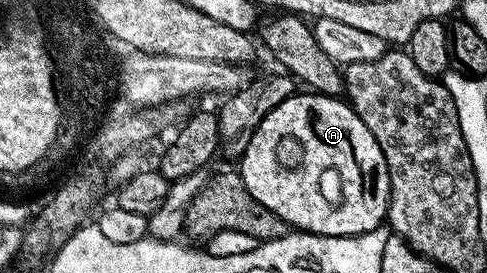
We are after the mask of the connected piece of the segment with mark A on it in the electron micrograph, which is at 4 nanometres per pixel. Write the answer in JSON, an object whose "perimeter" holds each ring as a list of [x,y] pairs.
{"perimeter":[[[299,91],[285,99],[285,103],[273,107],[273,111],[261,119],[249,147],[243,152],[241,164],[243,182],[249,195],[296,230],[322,237],[356,237],[384,224],[387,204],[391,202],[385,155],[369,127],[365,127],[350,104],[339,97]]]}

